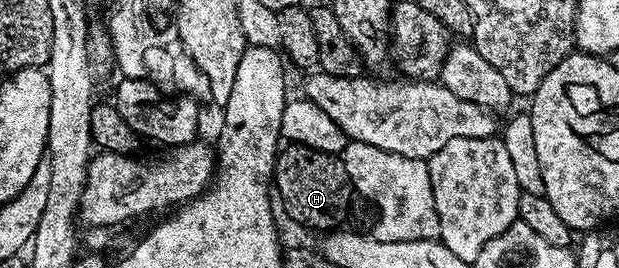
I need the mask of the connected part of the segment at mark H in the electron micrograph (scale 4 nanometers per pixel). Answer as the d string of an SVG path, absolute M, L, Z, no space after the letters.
M285 144L276 155L275 181L275 196L278 201L280 196L285 211L298 224L323 231L336 231L343 226L340 224L348 213L348 200L354 197L354 190L343 160L337 154L314 151L314 147L305 145Z

